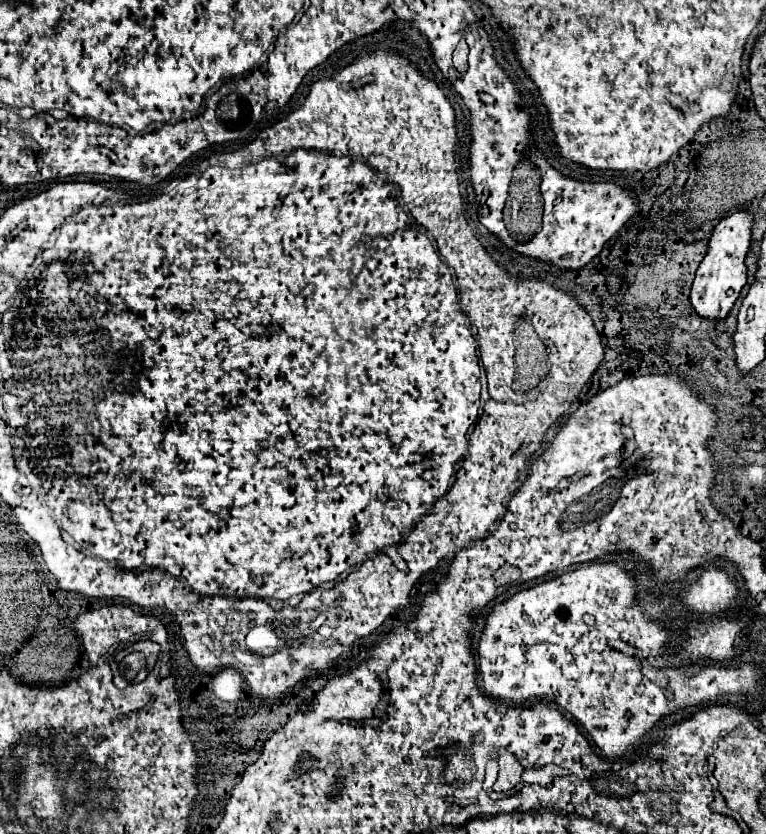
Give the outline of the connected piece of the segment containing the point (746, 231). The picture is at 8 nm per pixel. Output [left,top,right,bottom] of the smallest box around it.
[690,212,750,320]

